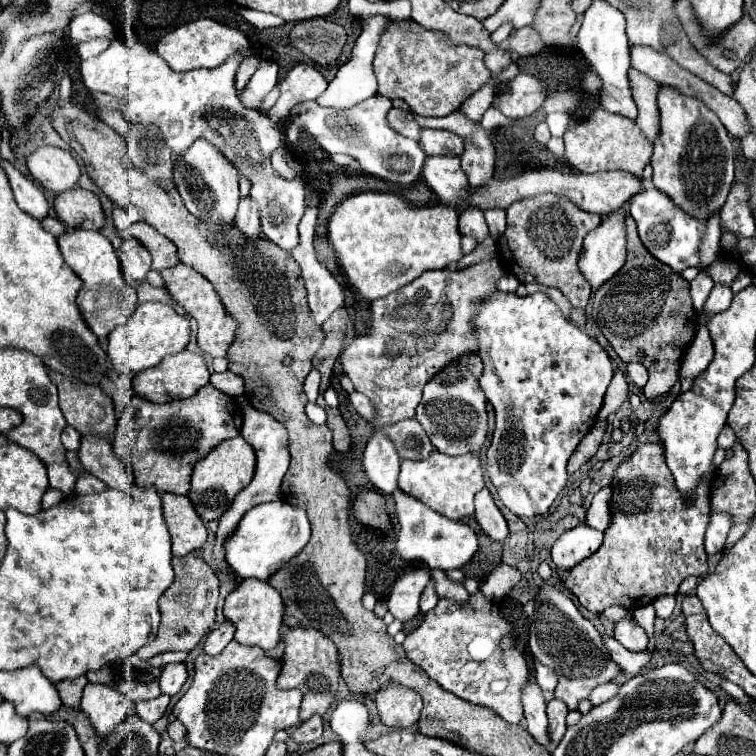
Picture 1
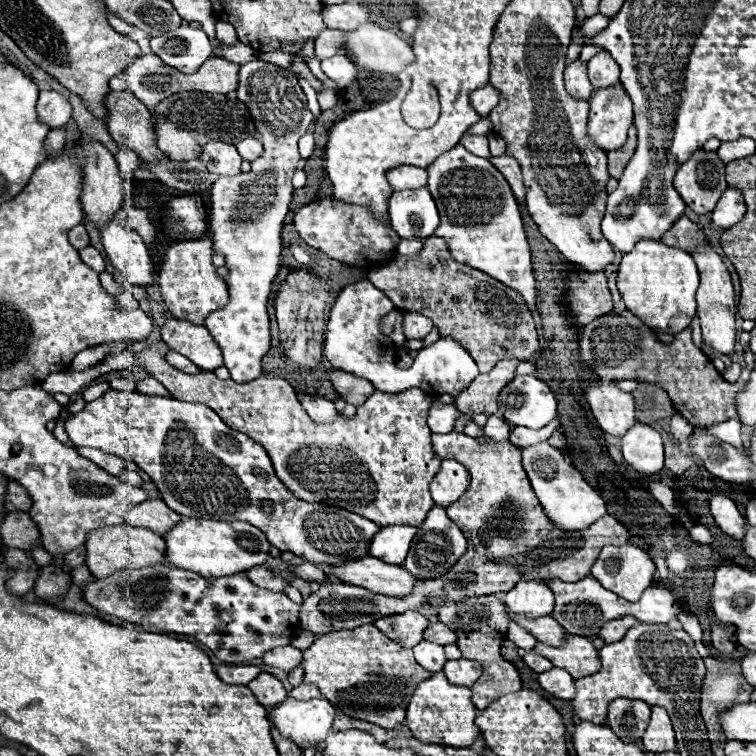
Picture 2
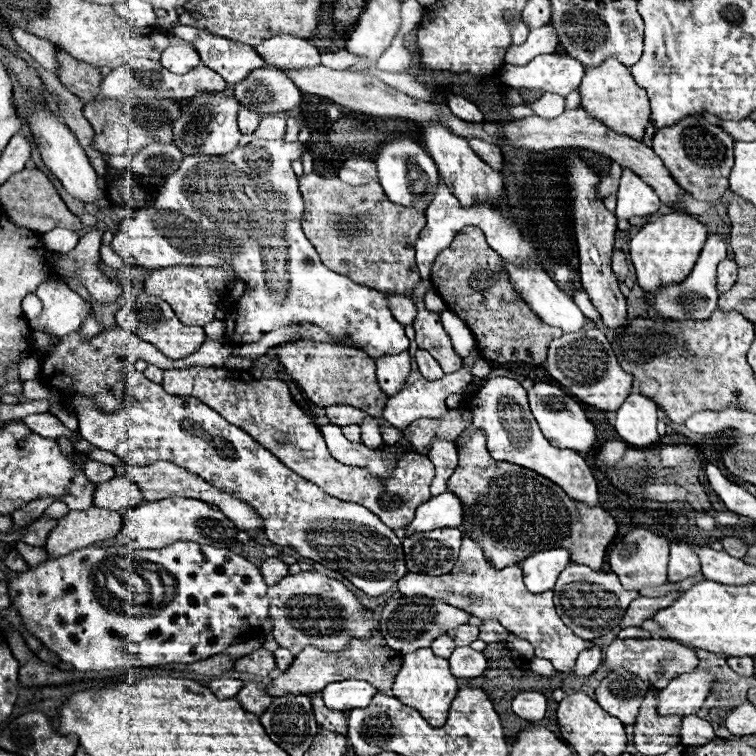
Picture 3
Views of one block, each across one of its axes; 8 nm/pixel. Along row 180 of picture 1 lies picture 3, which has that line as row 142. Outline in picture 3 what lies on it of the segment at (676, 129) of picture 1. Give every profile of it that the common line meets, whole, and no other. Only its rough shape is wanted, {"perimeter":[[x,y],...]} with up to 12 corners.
{"perimeter":[[704,116],[654,134],[652,148],[696,200],[728,192],[734,142]]}

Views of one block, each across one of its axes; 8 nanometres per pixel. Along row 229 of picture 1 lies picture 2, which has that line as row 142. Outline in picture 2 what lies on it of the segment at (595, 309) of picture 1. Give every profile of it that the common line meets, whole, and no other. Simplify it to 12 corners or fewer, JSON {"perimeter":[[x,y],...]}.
{"perimeter":[[636,128],[620,150],[608,152],[608,172],[620,178],[636,150]]}

